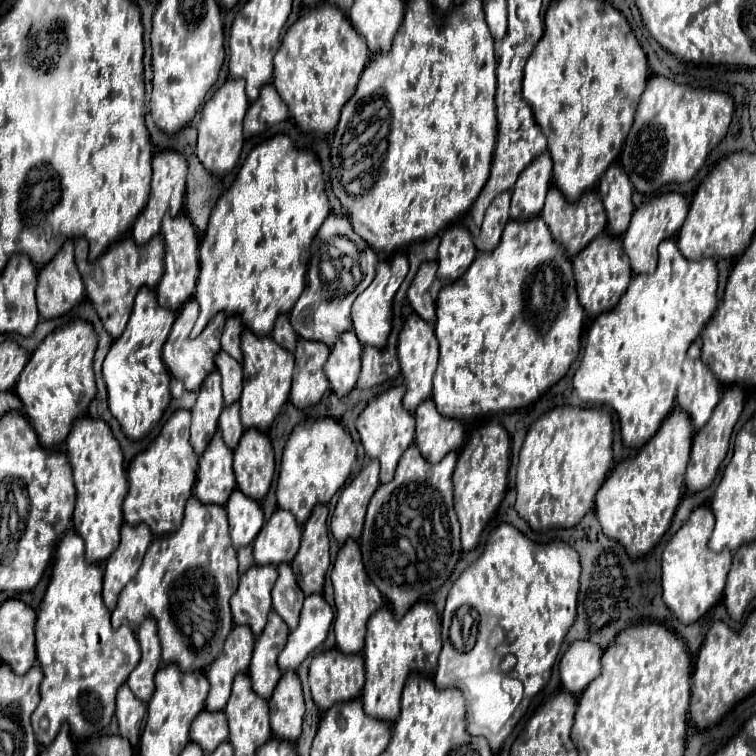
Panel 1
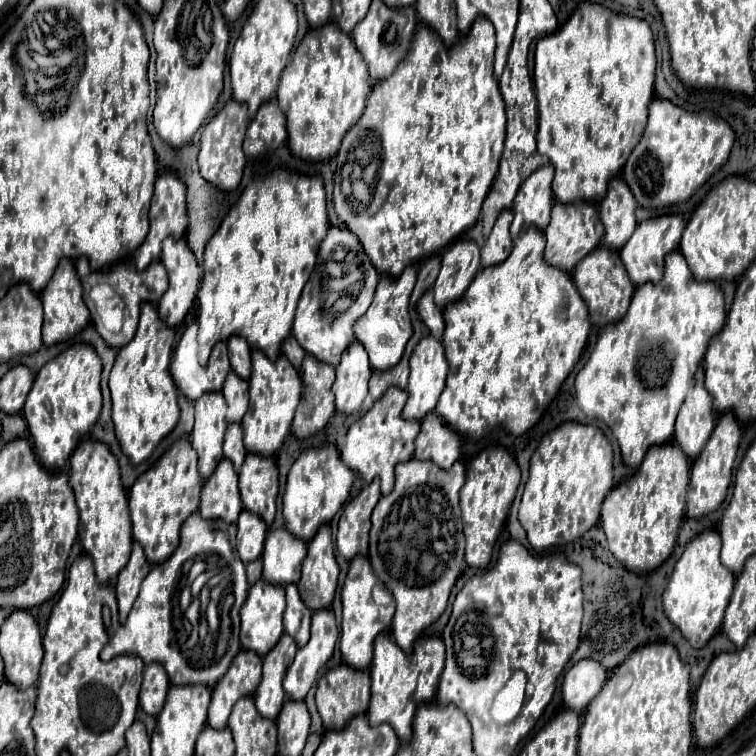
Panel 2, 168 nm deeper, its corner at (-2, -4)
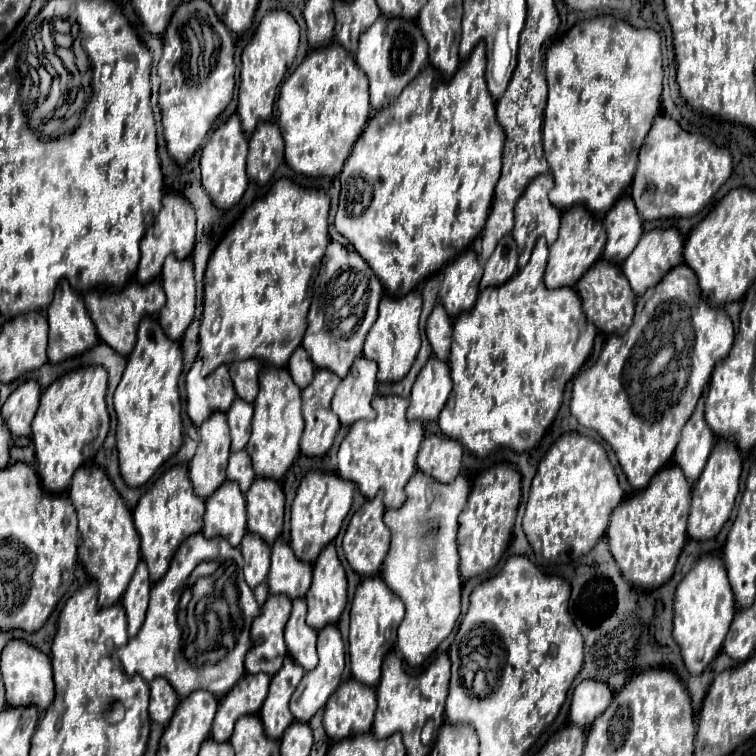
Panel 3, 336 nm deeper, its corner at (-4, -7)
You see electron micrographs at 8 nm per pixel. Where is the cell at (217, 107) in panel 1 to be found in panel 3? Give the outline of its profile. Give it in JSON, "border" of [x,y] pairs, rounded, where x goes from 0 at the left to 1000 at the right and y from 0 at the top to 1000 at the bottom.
{"border":[[[307,151],[294,167],[288,167],[278,185],[272,188],[267,206],[265,206],[265,225],[267,225],[267,246],[272,249],[272,254],[278,257],[280,267],[294,275],[302,278],[307,275],[323,257],[325,246],[328,246],[328,233],[325,233],[325,206],[328,206],[328,183],[320,175],[320,164],[317,156],[312,151]]]}

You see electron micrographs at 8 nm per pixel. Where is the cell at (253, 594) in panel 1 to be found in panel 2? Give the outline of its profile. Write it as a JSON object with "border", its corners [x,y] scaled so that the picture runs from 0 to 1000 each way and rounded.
{"border":[[[344,766],[339,774],[331,776],[325,800],[320,800],[320,829],[317,829],[317,851],[323,858],[336,861],[339,866],[349,869],[354,866],[365,851],[370,848],[376,829],[373,829],[373,811],[376,811],[376,776],[370,774],[357,774],[354,769]]]}

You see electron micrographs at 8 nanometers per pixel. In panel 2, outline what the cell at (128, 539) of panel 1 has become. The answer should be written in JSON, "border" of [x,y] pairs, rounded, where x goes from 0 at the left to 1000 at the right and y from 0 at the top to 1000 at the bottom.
{"border":[[[177,718],[172,742],[161,753],[161,758],[156,761],[153,776],[151,776],[153,779],[153,790],[156,790],[156,803],[159,803],[159,824],[167,821],[167,816],[169,816],[180,790],[183,790],[185,771],[190,769],[196,755],[198,755],[198,747],[196,747],[193,734],[190,734],[188,724],[183,718]]]}

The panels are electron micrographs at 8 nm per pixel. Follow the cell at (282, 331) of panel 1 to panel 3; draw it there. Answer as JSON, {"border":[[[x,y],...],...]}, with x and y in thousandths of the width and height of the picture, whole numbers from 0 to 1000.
{"border":[[[394,458],[389,463],[389,468],[384,471],[384,479],[381,479],[381,489],[389,500],[389,505],[397,511],[397,513],[405,513],[413,503],[413,495],[418,489],[418,484],[413,481],[410,471],[405,468],[405,463],[399,458]]]}

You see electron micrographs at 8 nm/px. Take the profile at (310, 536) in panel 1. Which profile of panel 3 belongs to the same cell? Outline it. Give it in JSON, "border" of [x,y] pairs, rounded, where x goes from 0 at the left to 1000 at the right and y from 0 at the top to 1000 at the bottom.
{"border":[[[437,717],[426,730],[423,735],[418,738],[415,743],[415,765],[413,765],[413,775],[405,786],[405,799],[407,799],[407,825],[418,833],[426,833],[431,825],[444,825],[455,802],[458,802],[458,794],[460,794],[460,783],[458,783],[458,757],[452,751],[452,743],[447,741],[447,733],[444,733],[444,725],[442,725],[442,717]]]}

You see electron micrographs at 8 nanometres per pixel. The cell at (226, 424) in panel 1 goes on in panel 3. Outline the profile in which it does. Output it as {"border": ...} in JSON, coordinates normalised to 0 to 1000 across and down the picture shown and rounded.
{"border":[[[325,595],[307,598],[304,608],[302,608],[302,635],[315,638],[320,651],[325,651],[336,632],[339,632],[339,627],[333,624],[333,611],[328,608],[328,598]]]}

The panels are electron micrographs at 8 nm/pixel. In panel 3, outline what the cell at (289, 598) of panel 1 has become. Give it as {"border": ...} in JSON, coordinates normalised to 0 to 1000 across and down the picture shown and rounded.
{"border":[[[386,794],[386,812],[378,825],[378,854],[384,868],[389,868],[392,876],[405,886],[413,886],[421,878],[418,841],[421,836],[405,825],[402,794]]]}

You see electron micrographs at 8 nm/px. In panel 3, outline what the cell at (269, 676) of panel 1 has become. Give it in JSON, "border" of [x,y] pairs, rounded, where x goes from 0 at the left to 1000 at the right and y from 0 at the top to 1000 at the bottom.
{"border":[[[378,868],[373,884],[357,899],[357,915],[347,931],[344,950],[347,950],[349,966],[354,968],[354,974],[360,974],[365,979],[370,979],[376,966],[389,952],[389,947],[381,937],[381,929],[384,929],[384,921],[392,913],[394,902],[399,899],[399,892],[402,892],[402,884],[397,884],[397,878],[392,878],[392,873],[386,873],[386,868]]]}

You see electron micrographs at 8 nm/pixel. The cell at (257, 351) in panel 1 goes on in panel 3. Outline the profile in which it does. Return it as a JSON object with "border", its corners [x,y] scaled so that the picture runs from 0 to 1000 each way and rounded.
{"border":[[[352,484],[344,492],[344,519],[336,529],[333,574],[325,590],[325,598],[333,606],[339,630],[373,635],[378,622],[386,616],[389,606],[397,601],[394,585],[397,585],[399,569],[402,569],[402,556],[399,556],[397,513],[389,508],[378,487]]]}

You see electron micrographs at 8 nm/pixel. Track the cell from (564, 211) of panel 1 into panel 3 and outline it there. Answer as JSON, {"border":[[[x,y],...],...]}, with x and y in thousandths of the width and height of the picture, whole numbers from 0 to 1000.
{"border":[[[757,272],[743,280],[743,296],[741,296],[741,310],[735,320],[728,325],[728,339],[725,339],[725,352],[720,362],[720,373],[725,381],[743,381],[754,378],[759,381],[767,365],[796,339],[802,323],[802,307],[791,286],[778,280],[772,272]]]}

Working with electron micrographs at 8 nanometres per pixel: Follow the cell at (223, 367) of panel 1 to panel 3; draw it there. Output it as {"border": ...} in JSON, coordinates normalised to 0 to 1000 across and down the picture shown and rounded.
{"border":[[[312,526],[307,532],[307,540],[302,540],[299,553],[304,561],[304,571],[307,571],[307,598],[320,595],[328,587],[333,545],[336,545],[333,534],[328,534],[325,529],[317,529],[317,526]]]}

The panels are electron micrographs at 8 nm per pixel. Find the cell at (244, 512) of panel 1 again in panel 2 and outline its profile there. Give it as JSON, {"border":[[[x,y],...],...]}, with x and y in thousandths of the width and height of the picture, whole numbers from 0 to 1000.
{"border":[[[320,676],[317,684],[315,684],[315,731],[317,731],[317,739],[323,742],[323,747],[339,742],[344,734],[347,734],[347,726],[349,726],[349,710],[352,710],[352,692],[349,689],[341,689],[341,684],[336,684],[333,679],[325,679]]]}

